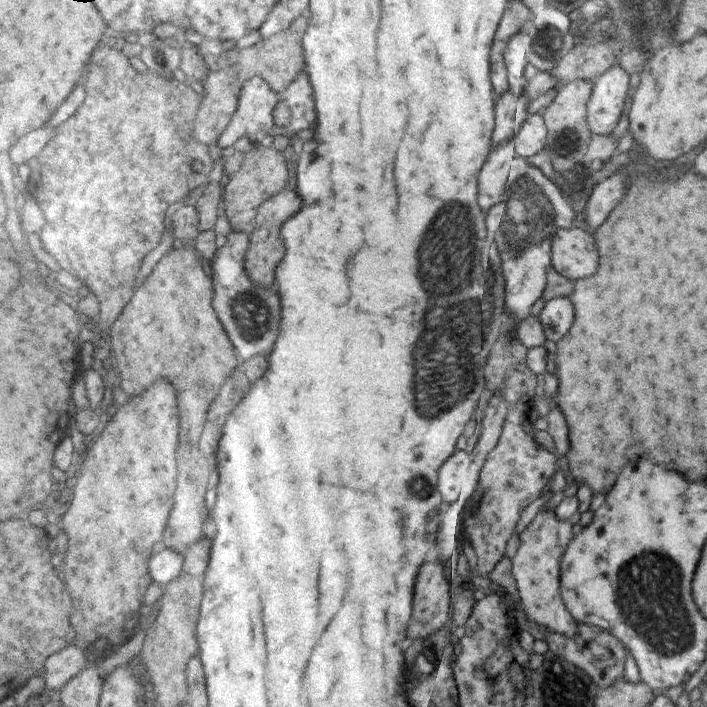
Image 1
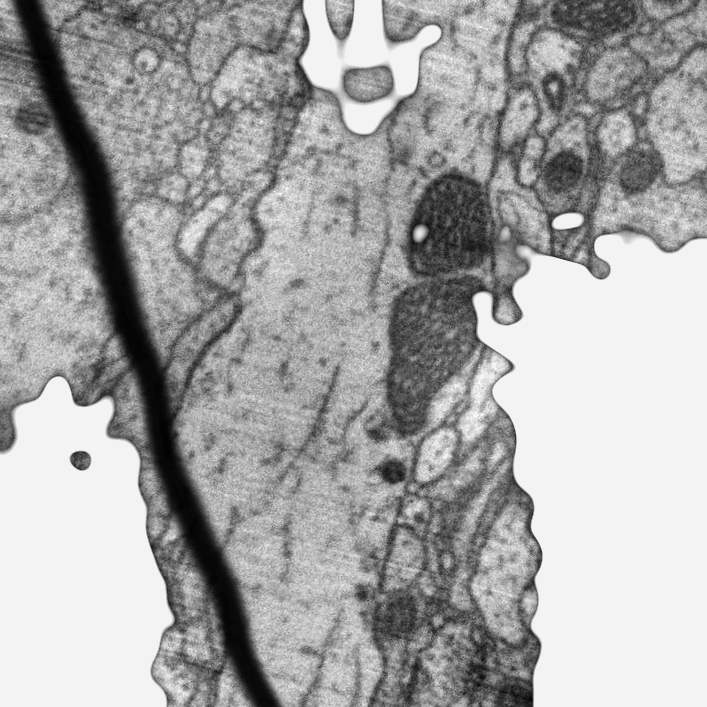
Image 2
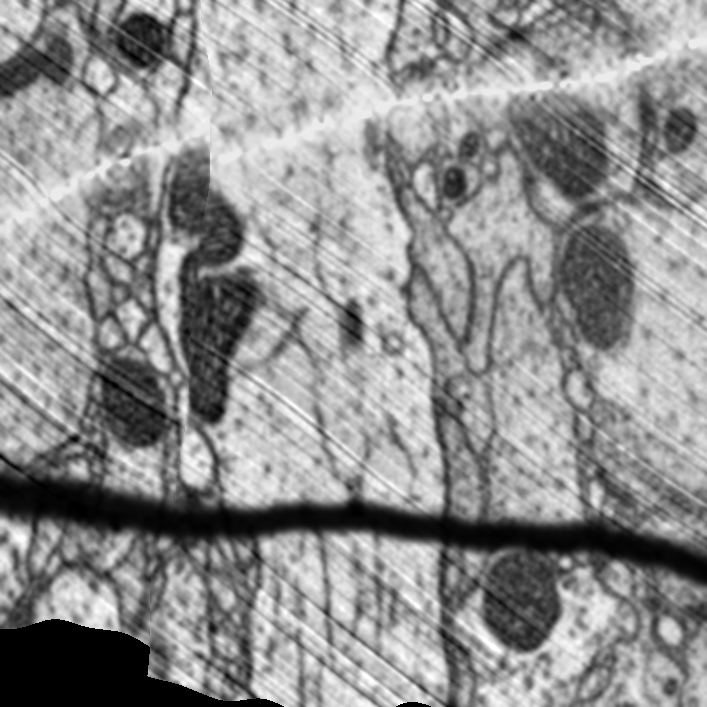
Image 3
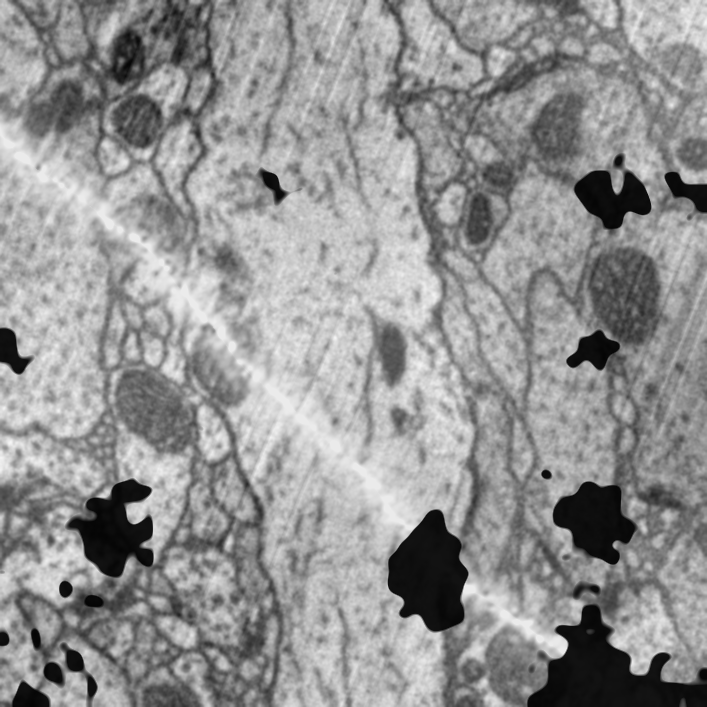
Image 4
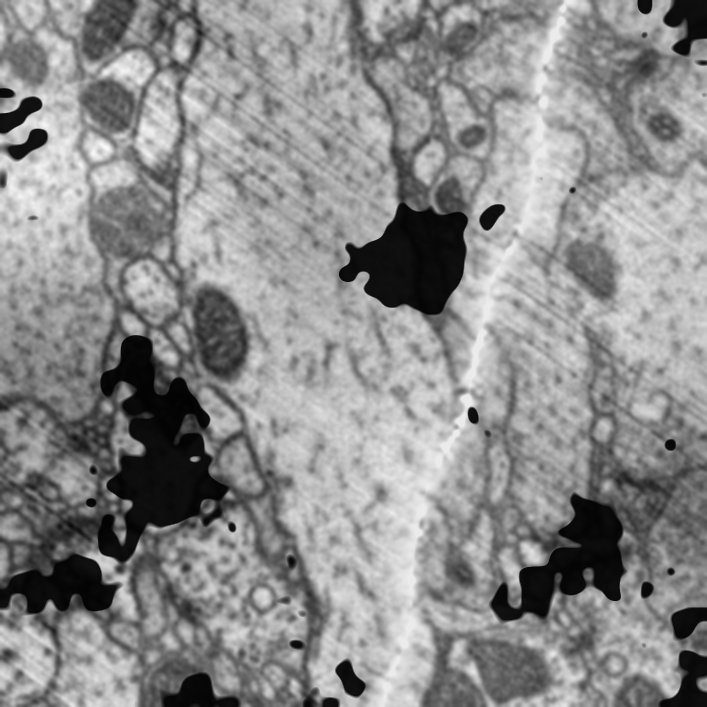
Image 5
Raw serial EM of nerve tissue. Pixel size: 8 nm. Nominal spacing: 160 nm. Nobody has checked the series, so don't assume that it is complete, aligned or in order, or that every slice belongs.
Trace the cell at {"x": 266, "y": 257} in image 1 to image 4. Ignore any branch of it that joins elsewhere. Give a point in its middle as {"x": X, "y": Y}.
{"x": 494, "y": 330}

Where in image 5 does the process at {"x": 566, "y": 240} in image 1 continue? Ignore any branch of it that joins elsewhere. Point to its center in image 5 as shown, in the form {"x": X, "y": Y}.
{"x": 149, "y": 292}

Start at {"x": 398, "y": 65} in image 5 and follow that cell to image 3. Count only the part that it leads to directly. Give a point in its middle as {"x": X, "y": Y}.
{"x": 411, "y": 127}

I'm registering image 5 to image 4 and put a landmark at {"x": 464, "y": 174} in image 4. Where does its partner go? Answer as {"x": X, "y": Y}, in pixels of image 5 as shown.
{"x": 444, "y": 140}

